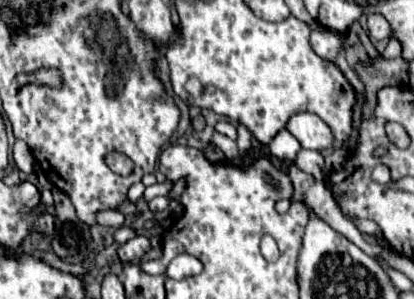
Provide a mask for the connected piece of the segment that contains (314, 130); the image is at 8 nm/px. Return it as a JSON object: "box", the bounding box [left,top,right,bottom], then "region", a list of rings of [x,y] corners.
{"box":[286,112,334,152],"region":[[[298,112],[290,116],[286,130],[302,144],[302,148],[308,150],[318,150],[318,152],[326,150],[334,140],[326,122],[308,112]]]}

